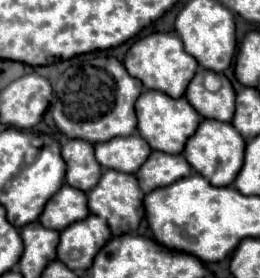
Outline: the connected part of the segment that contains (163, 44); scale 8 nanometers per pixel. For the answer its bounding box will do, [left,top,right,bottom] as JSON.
[124,33,198,97]

